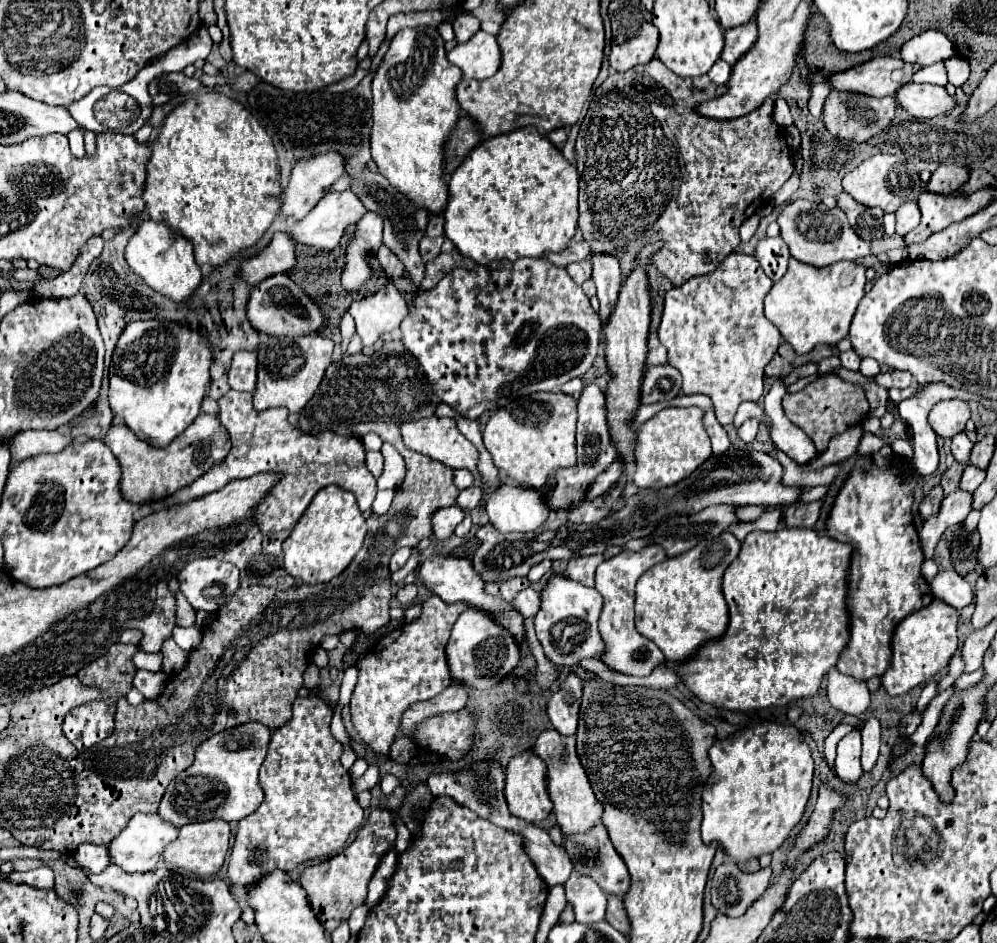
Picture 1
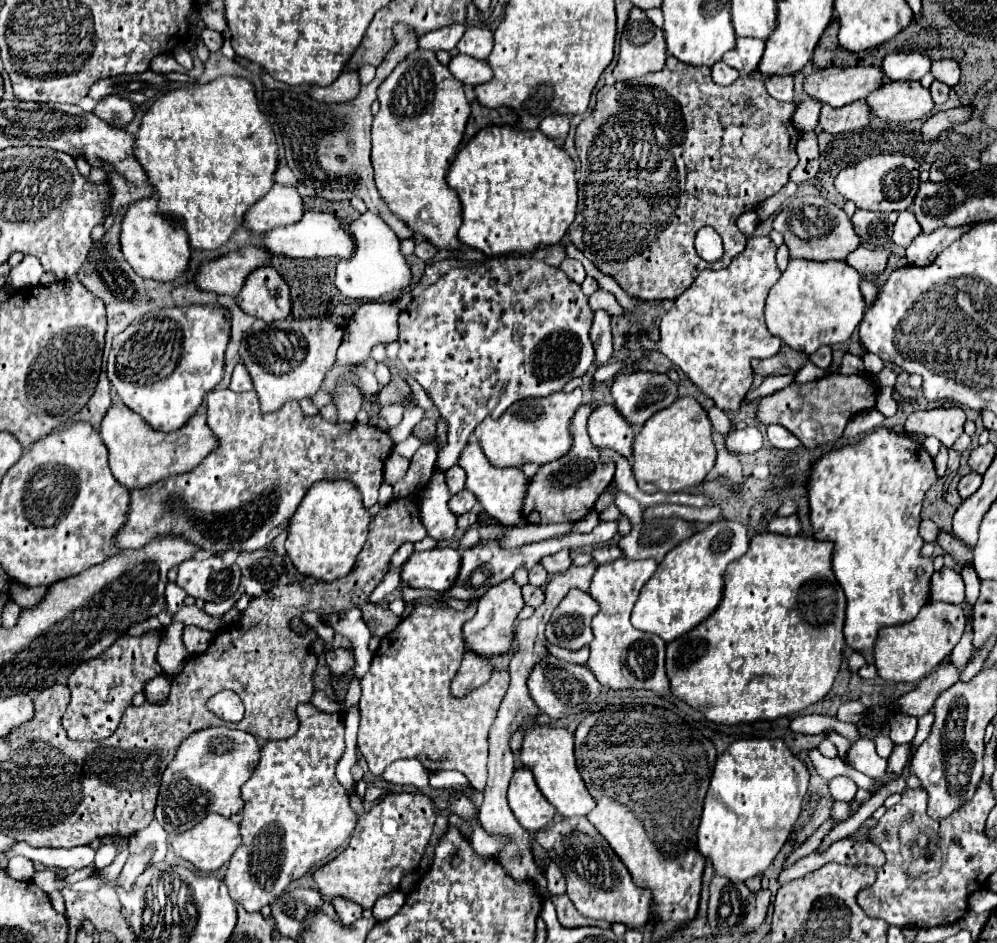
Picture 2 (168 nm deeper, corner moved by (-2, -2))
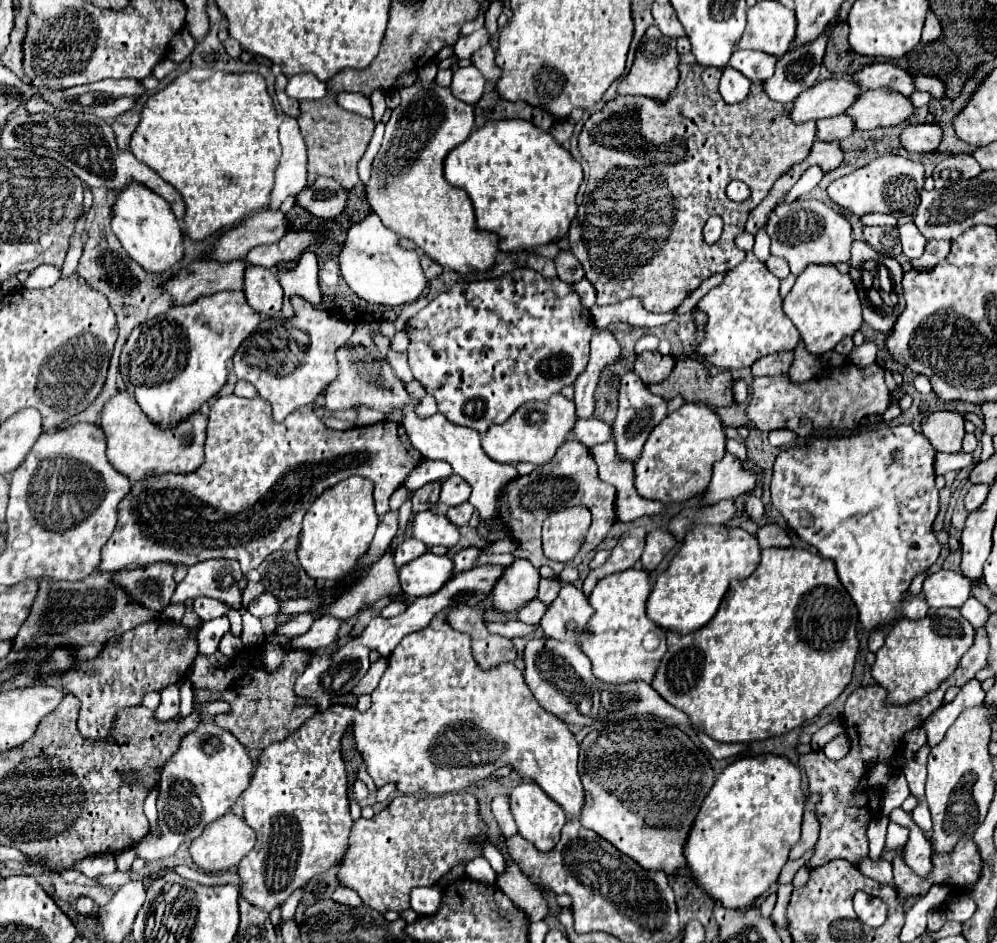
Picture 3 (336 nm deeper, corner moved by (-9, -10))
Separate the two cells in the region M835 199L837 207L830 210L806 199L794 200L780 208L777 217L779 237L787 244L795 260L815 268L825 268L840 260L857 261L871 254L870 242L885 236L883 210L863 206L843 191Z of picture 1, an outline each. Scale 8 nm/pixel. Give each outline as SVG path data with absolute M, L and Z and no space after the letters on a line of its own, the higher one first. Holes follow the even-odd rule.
M841 192L836 198L837 207L846 214L854 232L867 242L879 240L884 233L883 210L867 207L855 202L847 192Z
M797 199L782 206L780 211L777 217L779 237L787 244L791 257L799 262L815 268L825 268L840 260L857 261L871 254L870 242L854 232L848 217L838 207L828 210L821 204Z

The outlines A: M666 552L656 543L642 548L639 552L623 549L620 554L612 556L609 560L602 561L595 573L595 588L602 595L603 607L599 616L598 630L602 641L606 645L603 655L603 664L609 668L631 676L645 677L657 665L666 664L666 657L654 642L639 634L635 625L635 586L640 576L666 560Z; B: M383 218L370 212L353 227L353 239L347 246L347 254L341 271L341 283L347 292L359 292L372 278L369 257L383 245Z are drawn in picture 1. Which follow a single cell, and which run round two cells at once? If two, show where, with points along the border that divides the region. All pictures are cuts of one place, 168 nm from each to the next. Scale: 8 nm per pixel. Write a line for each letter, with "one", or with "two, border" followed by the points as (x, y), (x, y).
A: one
B: one

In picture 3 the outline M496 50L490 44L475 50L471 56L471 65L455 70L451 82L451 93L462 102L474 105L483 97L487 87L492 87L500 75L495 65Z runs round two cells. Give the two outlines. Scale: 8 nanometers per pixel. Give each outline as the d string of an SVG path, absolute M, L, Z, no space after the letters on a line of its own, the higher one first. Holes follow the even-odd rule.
M490 44L475 50L471 56L471 64L486 78L487 86L492 87L500 75L500 68L495 65L496 50Z
M473 64L455 70L452 75L451 93L462 102L474 105L487 89L486 78Z

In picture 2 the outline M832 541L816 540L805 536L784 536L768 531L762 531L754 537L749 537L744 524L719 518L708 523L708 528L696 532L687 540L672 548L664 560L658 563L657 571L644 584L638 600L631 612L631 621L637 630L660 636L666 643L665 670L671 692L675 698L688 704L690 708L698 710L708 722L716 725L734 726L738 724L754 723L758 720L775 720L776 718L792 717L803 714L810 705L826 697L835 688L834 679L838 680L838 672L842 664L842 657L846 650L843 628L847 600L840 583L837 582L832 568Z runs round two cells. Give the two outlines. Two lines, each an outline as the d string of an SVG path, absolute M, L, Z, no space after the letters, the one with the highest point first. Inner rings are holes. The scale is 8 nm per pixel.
M719 518L708 523L708 528L696 532L672 548L657 571L644 584L631 612L631 621L637 630L660 636L672 643L691 631L716 611L722 600L724 574L730 562L746 554L750 539L744 524Z
M762 531L761 534L758 533L751 537L746 554L738 560L730 562L725 570L722 600L720 600L716 611L712 612L712 615L708 616L700 625L685 632L679 639L673 640L672 643L666 643L665 670L674 697L688 704L690 708L701 712L708 722L714 722L716 725L725 724L725 726L754 723L758 720L773 721L781 716L792 717L803 714L803 711L807 710L810 705L814 705L826 697L836 686L834 679L838 680L837 674L842 664L842 657L845 655L842 648L846 650L843 628L847 600L833 572L833 550L832 541L816 540L813 537L805 538L801 535L784 536Z

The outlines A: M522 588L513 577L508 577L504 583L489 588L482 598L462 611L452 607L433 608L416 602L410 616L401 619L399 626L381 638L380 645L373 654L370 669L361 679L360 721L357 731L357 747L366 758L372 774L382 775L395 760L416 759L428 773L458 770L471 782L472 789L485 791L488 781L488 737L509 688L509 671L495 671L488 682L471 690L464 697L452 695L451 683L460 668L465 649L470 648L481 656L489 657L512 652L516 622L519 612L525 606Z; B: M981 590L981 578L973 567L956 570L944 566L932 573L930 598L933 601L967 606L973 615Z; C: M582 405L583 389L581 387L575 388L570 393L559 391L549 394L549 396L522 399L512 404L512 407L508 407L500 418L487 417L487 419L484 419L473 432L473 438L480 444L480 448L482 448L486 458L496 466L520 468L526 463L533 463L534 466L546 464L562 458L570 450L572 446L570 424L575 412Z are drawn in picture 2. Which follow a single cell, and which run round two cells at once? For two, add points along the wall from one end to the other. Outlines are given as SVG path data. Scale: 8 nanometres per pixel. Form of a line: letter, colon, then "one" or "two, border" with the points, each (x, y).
A: two, border (476, 602), (474, 615), (462, 628), (462, 636), (467, 647)
B: two, border (959, 570), (958, 572), (964, 584), (963, 604)
C: one

